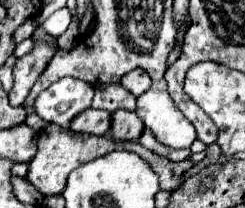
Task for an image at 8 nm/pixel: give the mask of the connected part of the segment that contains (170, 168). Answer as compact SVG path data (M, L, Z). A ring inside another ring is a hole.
M134 140L120 142L120 146L122 146L124 150L132 150L132 152L136 152L140 158L144 158L144 160L152 166L152 170L154 170L154 172L158 174L158 178L160 178L160 188L166 190L166 192L176 190L176 188L180 186L180 176L182 176L188 168L194 166L194 162L190 162L190 160L184 160L184 162L164 160L162 156L156 156L154 152L150 152L148 148L140 146L140 144L134 142Z

